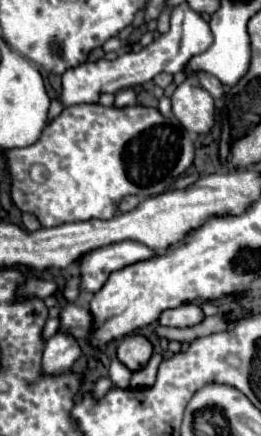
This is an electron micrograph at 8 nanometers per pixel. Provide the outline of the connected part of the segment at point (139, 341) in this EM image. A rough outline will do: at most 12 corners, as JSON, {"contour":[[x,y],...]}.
{"contour":[[125,336],[117,358],[131,370],[143,368],[153,354],[145,336]]}

